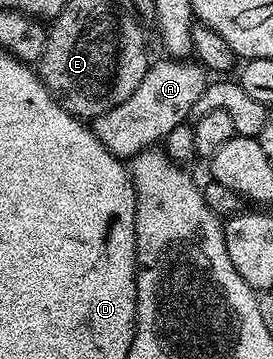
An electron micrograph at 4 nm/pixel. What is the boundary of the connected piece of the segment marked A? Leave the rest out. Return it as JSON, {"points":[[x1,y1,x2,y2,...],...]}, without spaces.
{"points":[[162,57,159,63,158,60,151,62,150,66,146,68,144,81,140,81,136,93,132,93,132,97,128,97,128,101,124,101,120,105,105,111,91,122,91,131,104,145,106,151,123,161,129,161,135,155,138,155,139,152,161,144,158,142,165,135,172,134,182,122,187,122,190,119,192,105,196,105,196,100,200,97,200,93,204,93,207,82,207,72,197,62,179,61,175,58]]}

